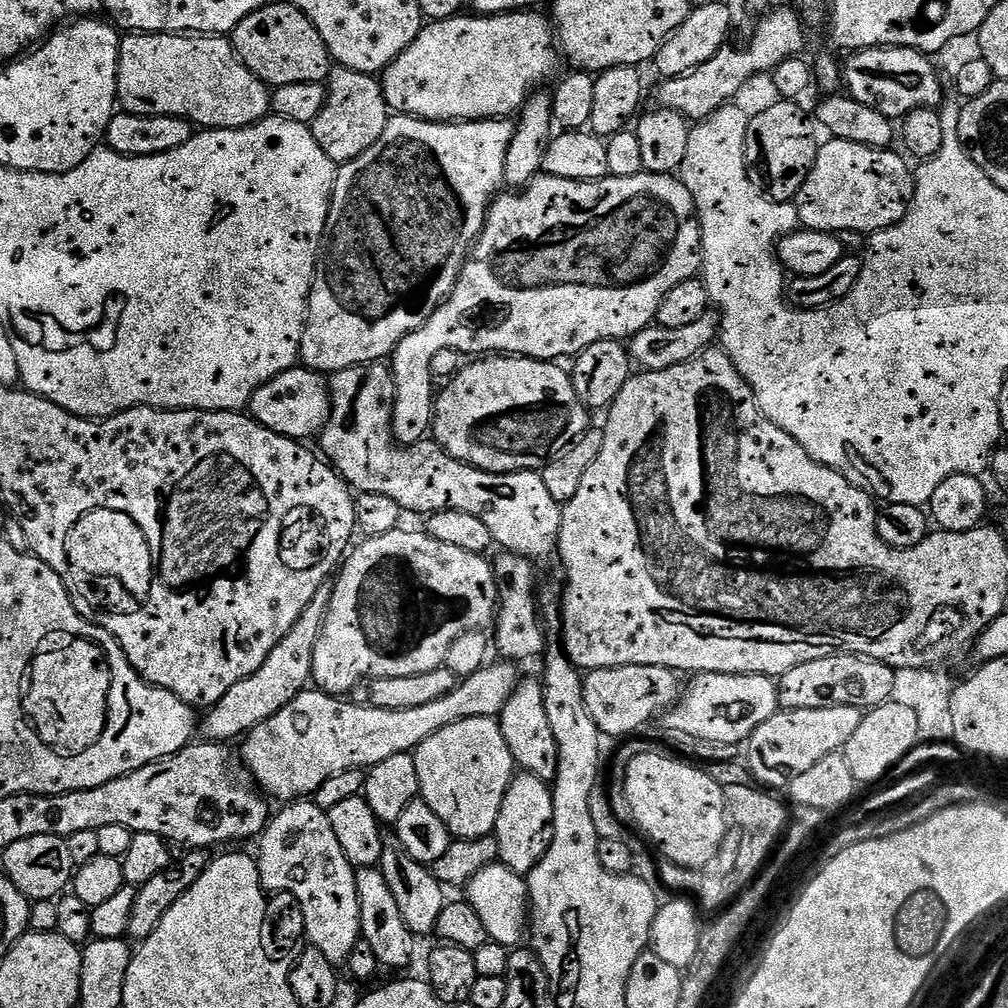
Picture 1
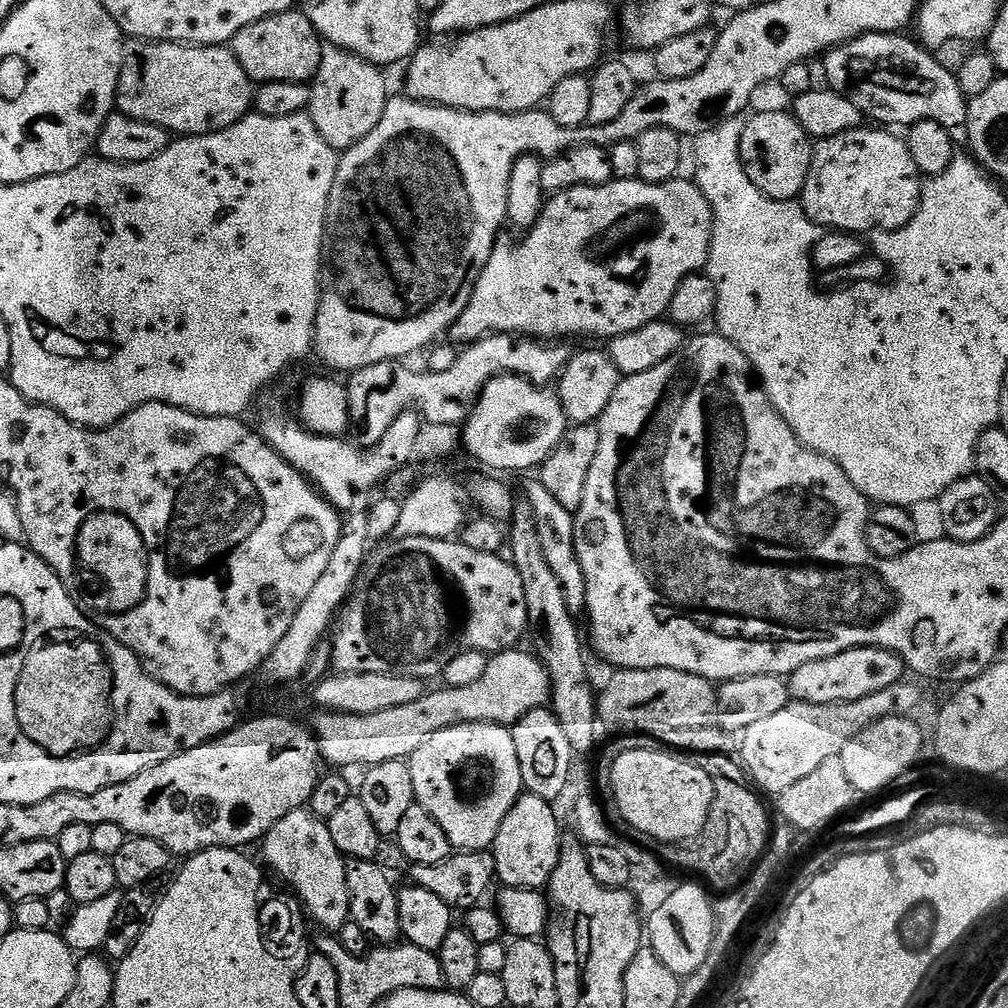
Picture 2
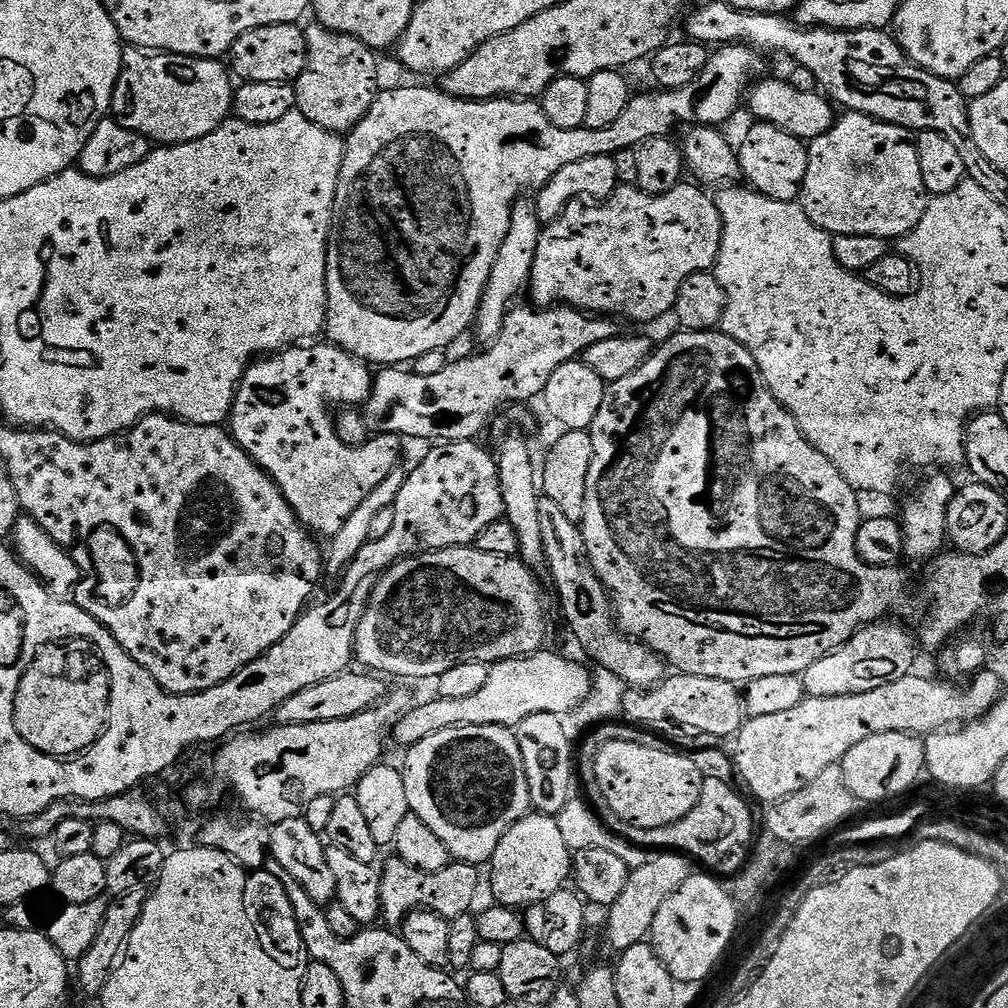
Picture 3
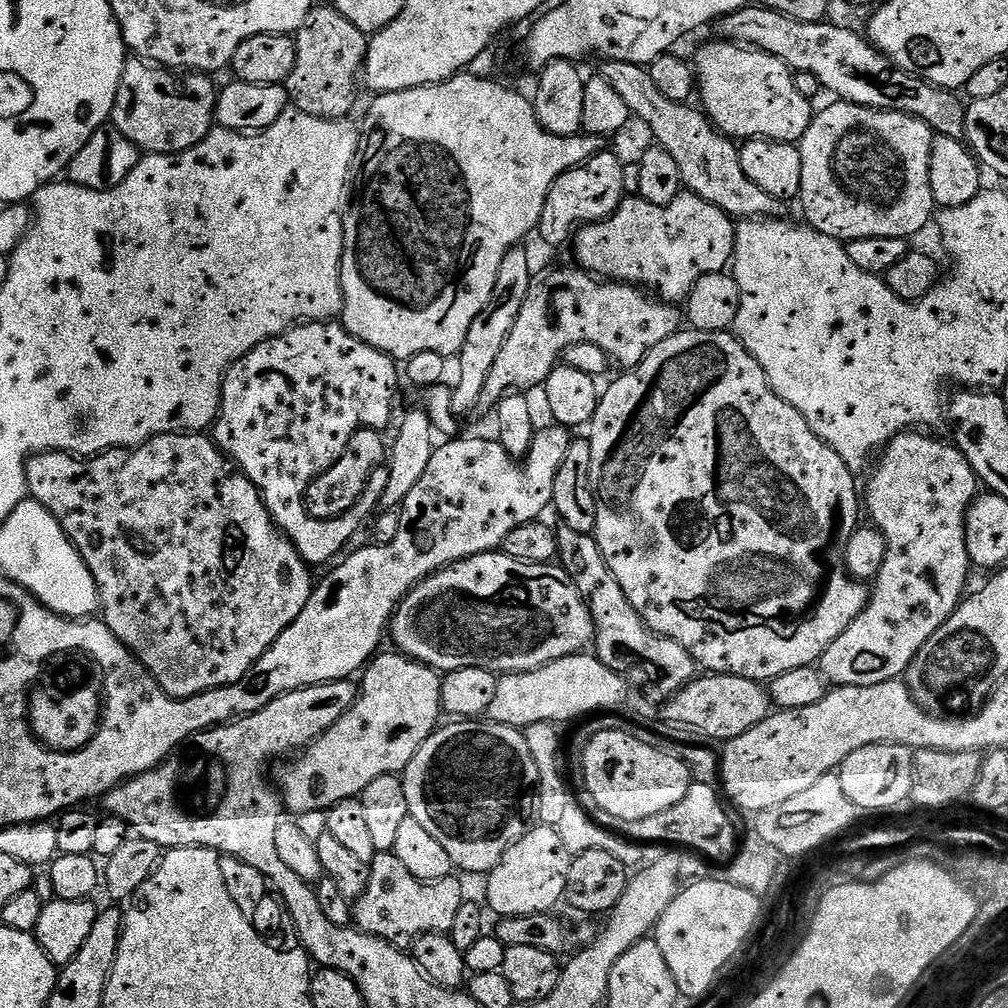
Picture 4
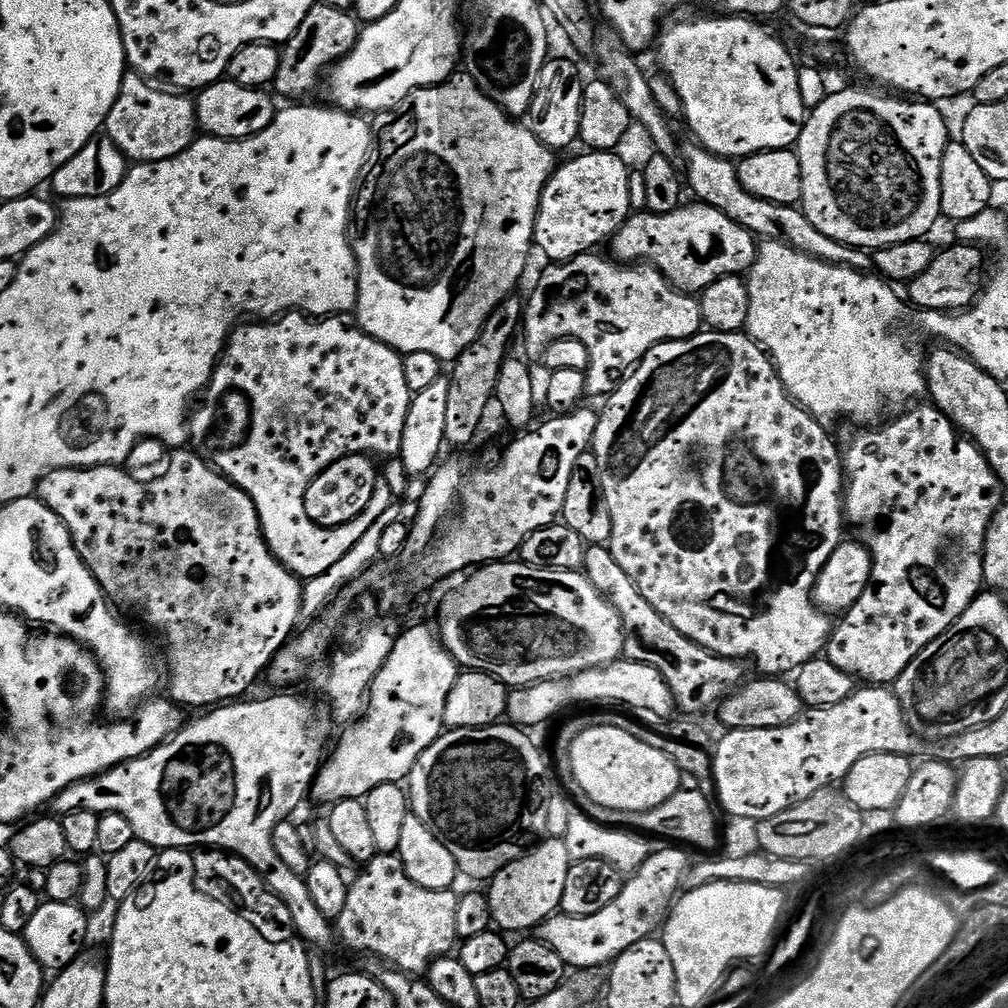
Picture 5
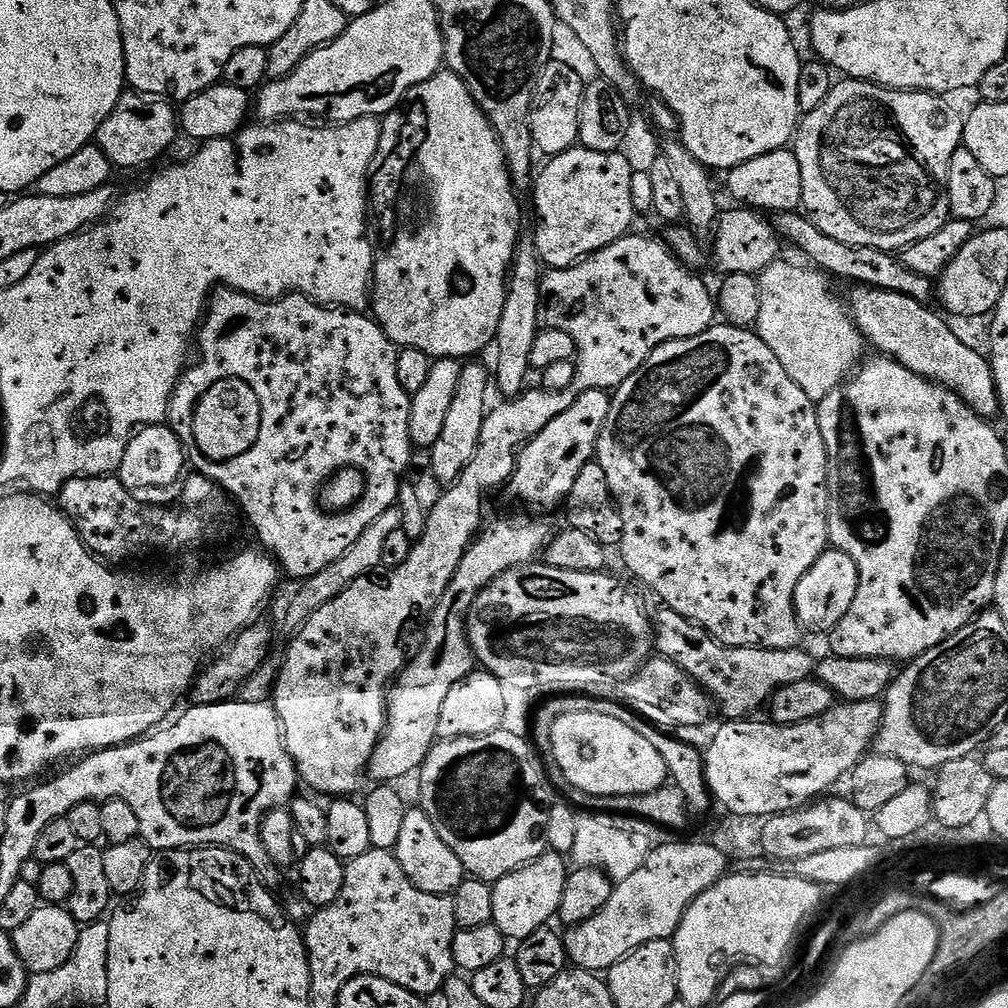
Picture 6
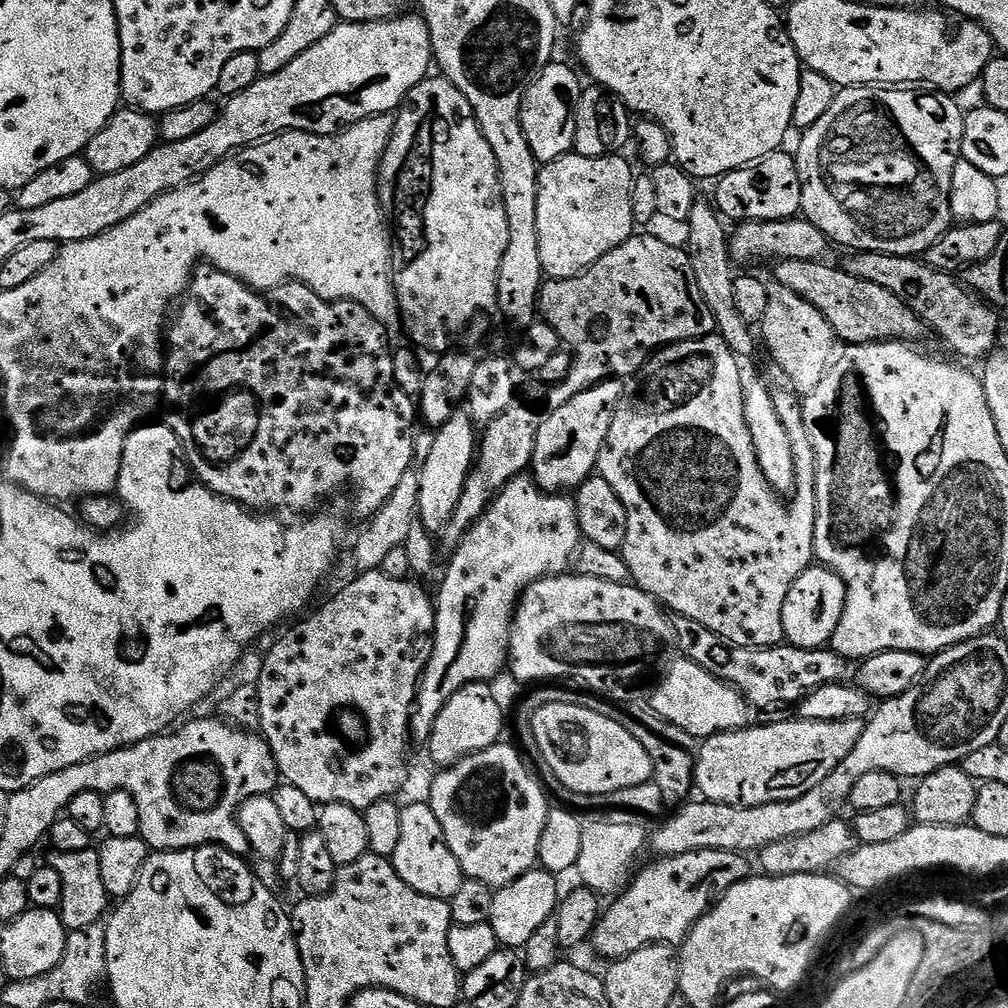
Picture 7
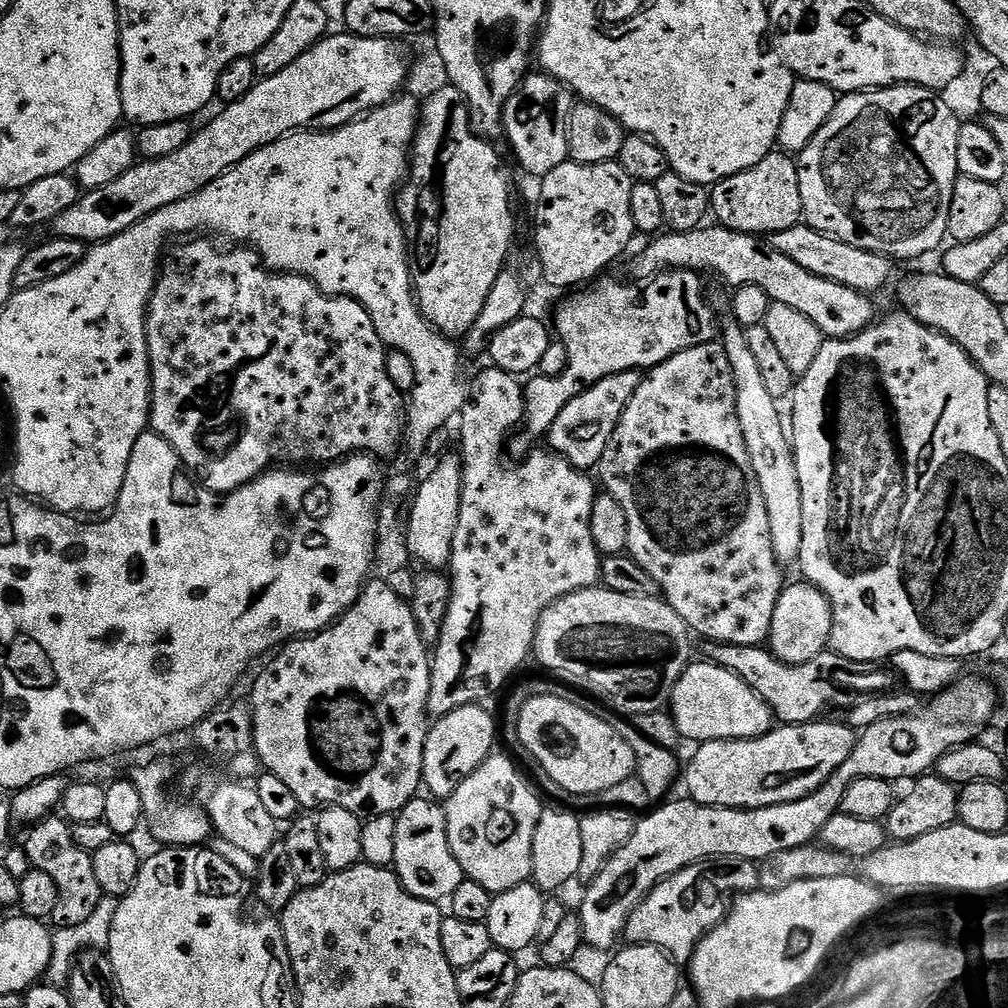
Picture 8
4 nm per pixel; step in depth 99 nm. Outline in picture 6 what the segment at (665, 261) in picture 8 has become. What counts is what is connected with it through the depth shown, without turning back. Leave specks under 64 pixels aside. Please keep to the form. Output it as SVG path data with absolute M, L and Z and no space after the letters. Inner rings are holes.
M861 287L852 296L850 303L850 315L856 324L856 329L864 337L869 345L877 348L877 353L885 357L896 360L898 363L906 366L914 374L932 381L934 384L940 384L946 390L950 390L970 408L974 414L985 418L992 418L1000 411L1000 399L996 394L994 386L992 365L983 351L979 352L976 348L971 348L950 325L939 311L931 312L928 304L919 304L914 298L906 294L898 294L890 290L881 288Z

